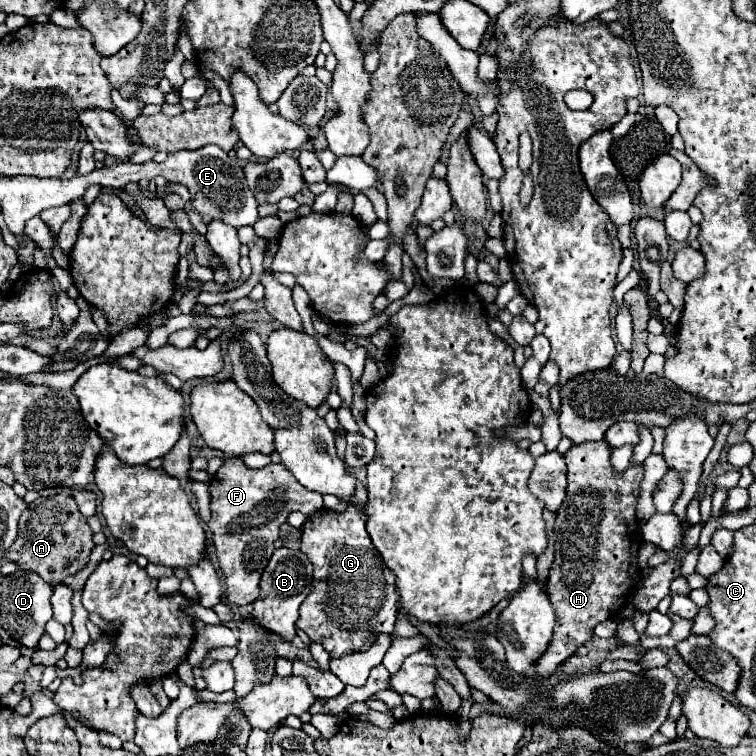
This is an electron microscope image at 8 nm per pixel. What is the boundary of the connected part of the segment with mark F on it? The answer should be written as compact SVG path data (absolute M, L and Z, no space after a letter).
M226 458L210 482L212 518L208 528L218 554L218 564L226 578L226 600L234 606L252 604L260 594L260 576L274 552L278 528L288 514L300 510L310 516L322 510L322 494L304 488L282 462L272 462L260 470L248 468L242 458Z

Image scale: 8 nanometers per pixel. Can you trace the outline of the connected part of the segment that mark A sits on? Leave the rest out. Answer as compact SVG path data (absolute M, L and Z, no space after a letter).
M58 492L54 496L40 496L24 510L20 518L20 538L8 548L6 558L22 570L40 574L50 584L60 584L66 576L76 574L88 564L94 546L92 530L86 516L78 512L76 500L68 492Z

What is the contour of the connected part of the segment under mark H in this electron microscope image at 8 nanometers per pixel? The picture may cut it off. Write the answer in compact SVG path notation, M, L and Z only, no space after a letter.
M606 440L600 442L584 442L572 446L564 460L568 466L568 494L562 508L556 514L556 560L550 568L548 578L548 598L554 606L556 624L554 624L554 638L548 646L548 652L538 660L538 676L548 678L558 664L570 658L582 644L586 644L594 636L594 626L604 622L622 612L626 604L632 602L632 596L642 580L638 568L638 548L642 544L640 524L636 518L636 500L640 492L640 482L644 476L642 464L630 464L626 472L614 472L610 464L612 448Z

